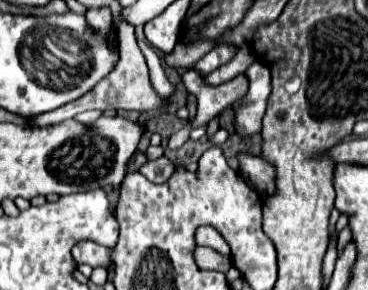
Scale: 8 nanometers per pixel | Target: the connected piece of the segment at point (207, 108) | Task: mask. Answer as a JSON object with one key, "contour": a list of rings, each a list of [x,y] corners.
{"contour":[[[192,69],[182,75],[182,81],[188,89],[188,93],[198,97],[198,111],[196,117],[192,119],[190,127],[198,129],[208,125],[208,121],[218,115],[222,109],[234,105],[248,93],[248,77],[244,73],[236,75],[234,79],[218,85],[218,87],[208,87],[202,83],[200,75]]]}

